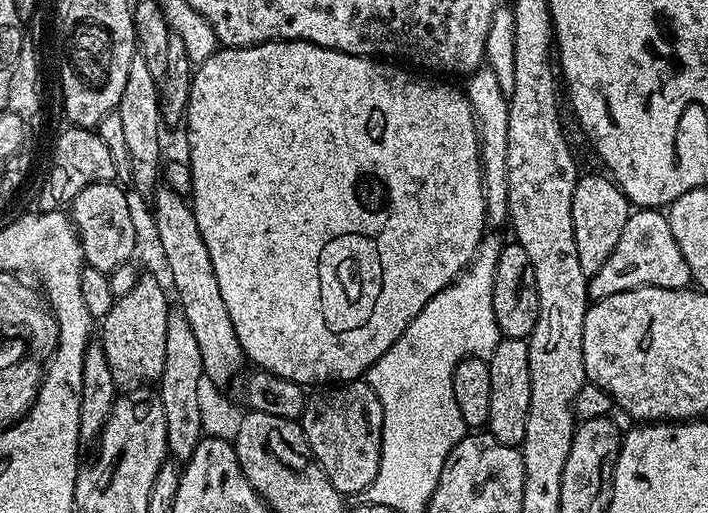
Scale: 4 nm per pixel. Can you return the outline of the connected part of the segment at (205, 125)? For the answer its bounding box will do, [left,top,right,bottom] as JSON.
[186,40,486,386]

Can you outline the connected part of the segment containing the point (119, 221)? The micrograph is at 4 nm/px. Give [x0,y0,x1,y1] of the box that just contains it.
[70,182,136,273]

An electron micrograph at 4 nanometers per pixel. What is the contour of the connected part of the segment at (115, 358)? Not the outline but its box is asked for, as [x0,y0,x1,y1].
[98,274,170,384]

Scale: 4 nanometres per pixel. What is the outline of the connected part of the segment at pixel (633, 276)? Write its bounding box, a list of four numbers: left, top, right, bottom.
[588,208,692,301]

